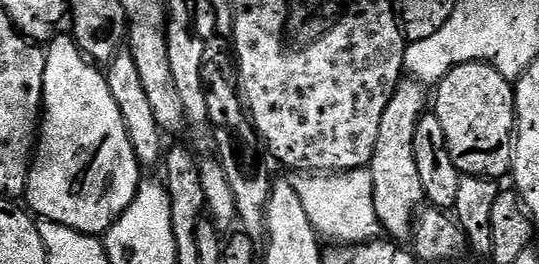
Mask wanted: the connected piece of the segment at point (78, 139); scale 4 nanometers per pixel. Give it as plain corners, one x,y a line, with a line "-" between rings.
54,35
45,52
43,115
35,159
29,170
28,207
42,220
59,222
71,230
104,234
125,213
142,180
143,169
135,158
135,150
131,150
131,138
127,138
127,126
119,114
119,106
115,106
115,98
111,98
105,72
82,54
72,35

